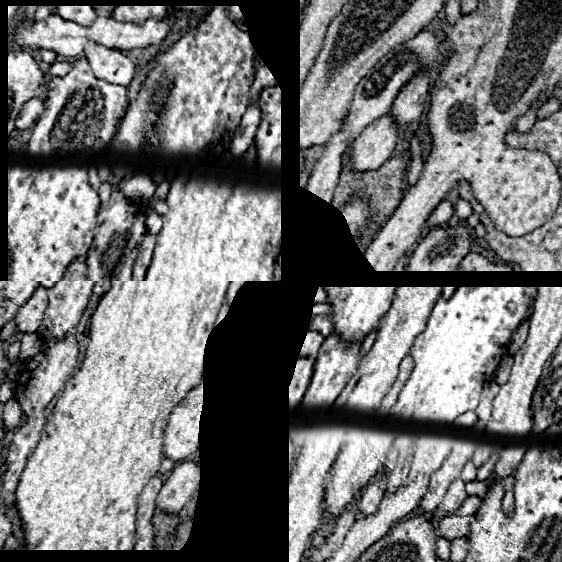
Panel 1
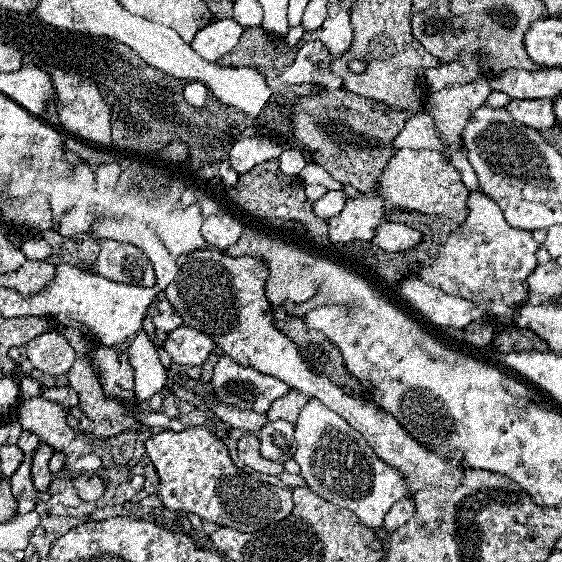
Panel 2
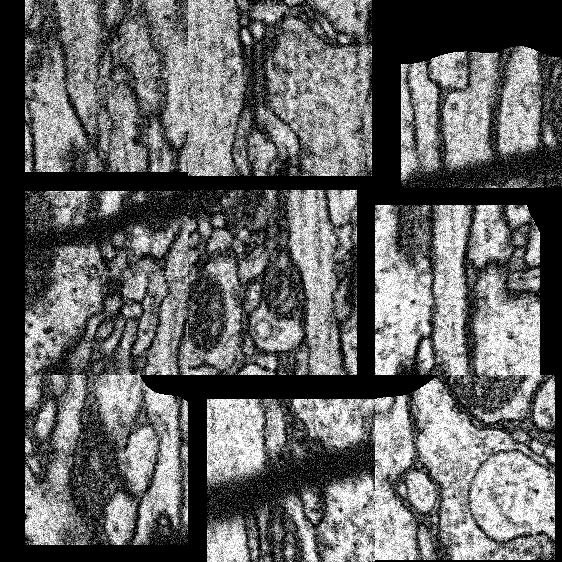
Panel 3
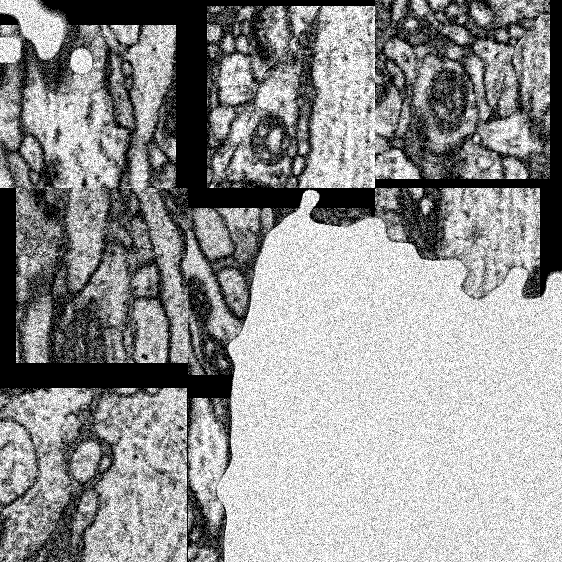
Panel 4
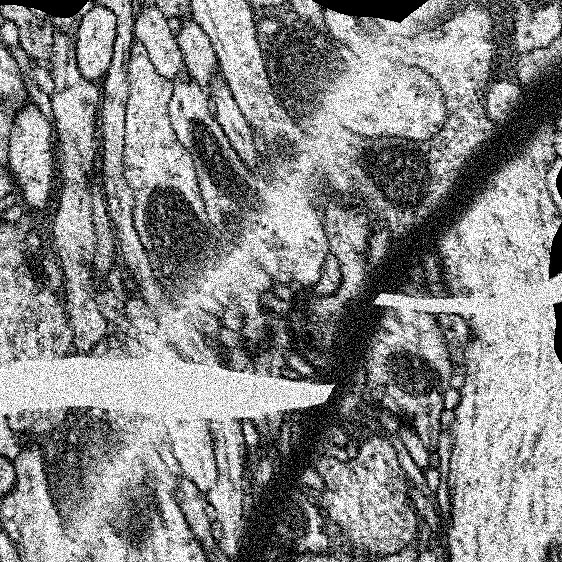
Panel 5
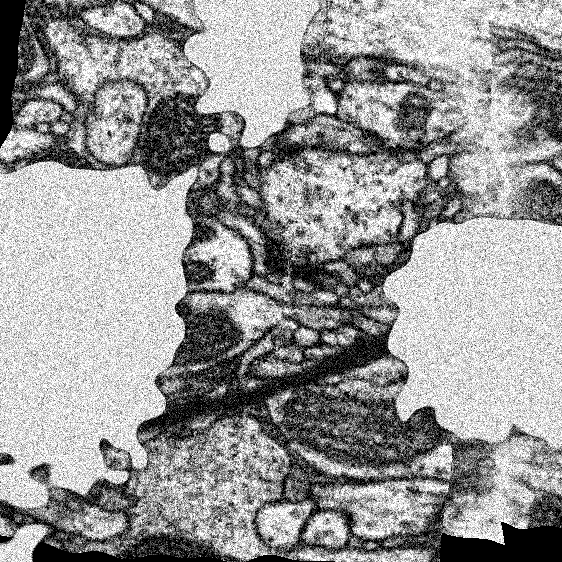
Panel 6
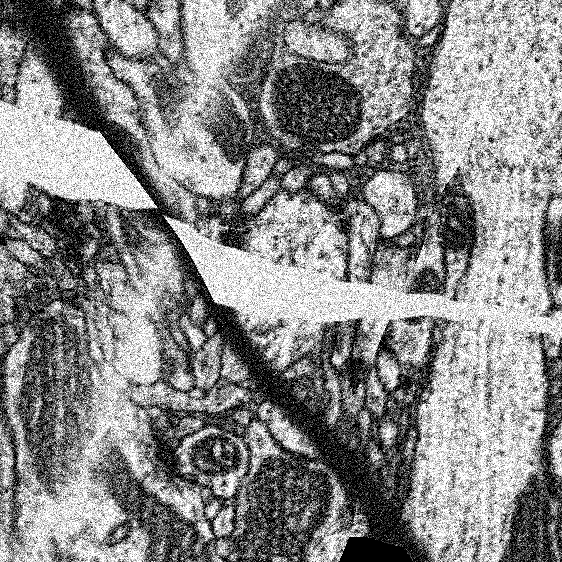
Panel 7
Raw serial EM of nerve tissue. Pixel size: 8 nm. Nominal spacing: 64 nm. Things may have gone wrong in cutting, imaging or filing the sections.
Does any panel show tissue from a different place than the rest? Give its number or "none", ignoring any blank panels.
2

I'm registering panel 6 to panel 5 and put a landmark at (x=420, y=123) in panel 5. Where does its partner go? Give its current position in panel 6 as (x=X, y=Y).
(x=136, y=98)

